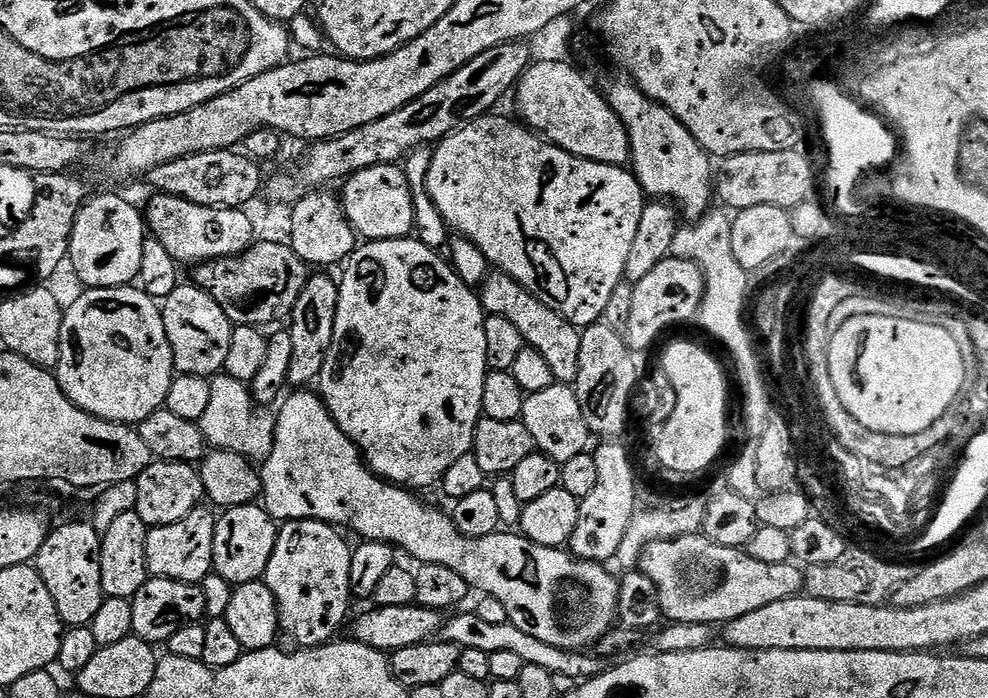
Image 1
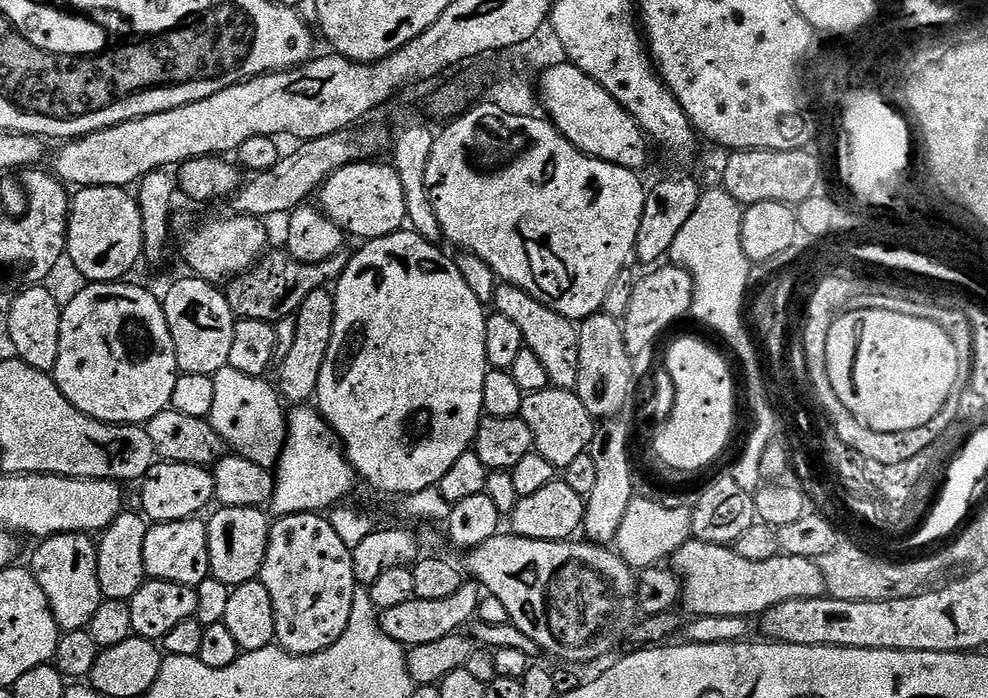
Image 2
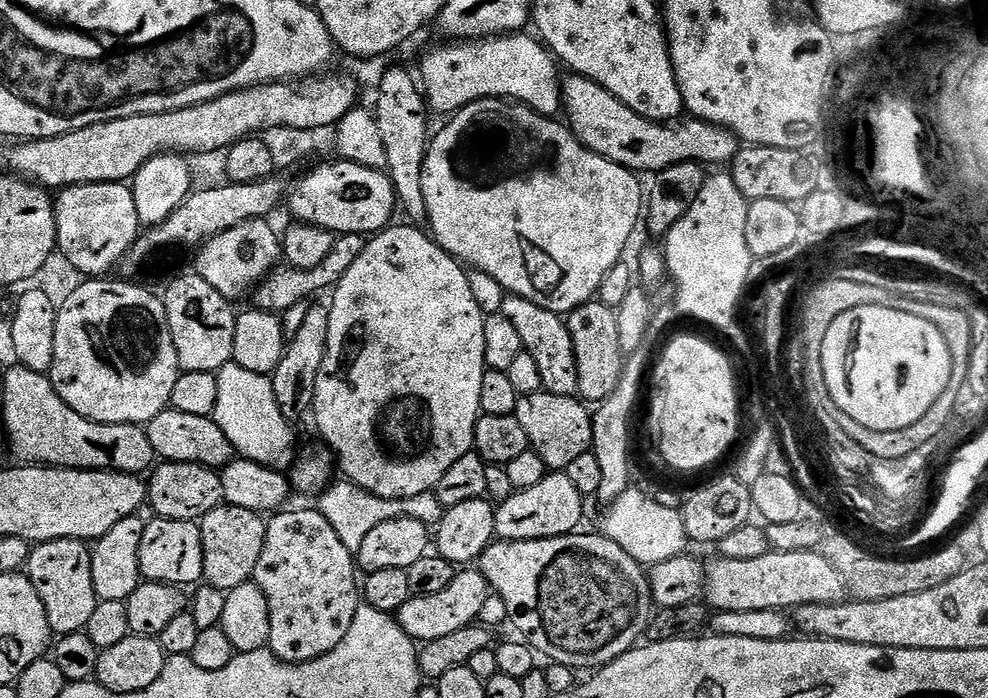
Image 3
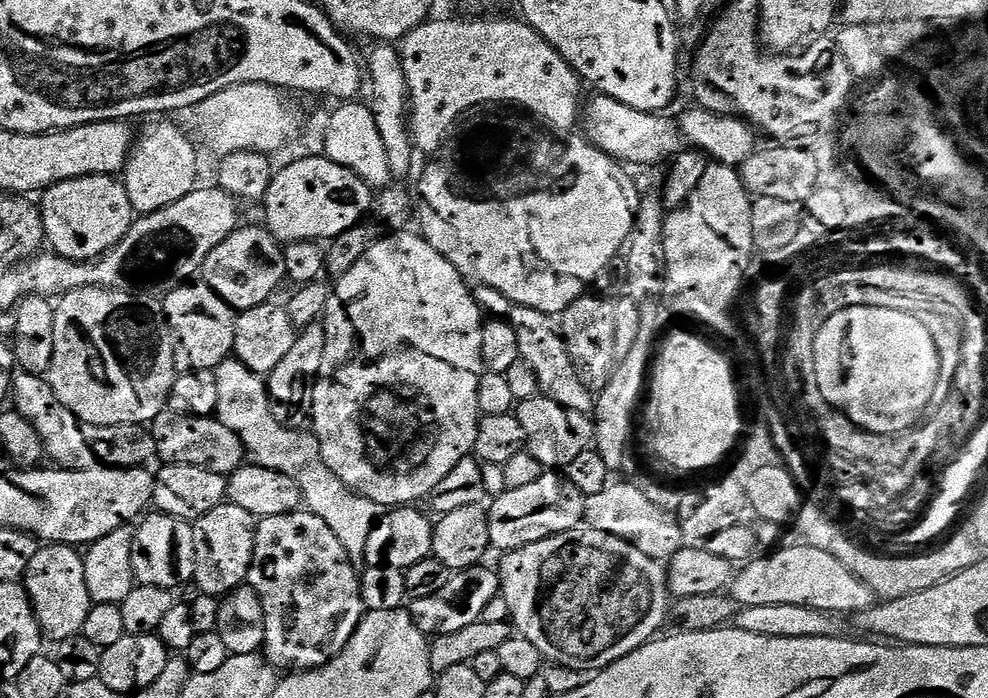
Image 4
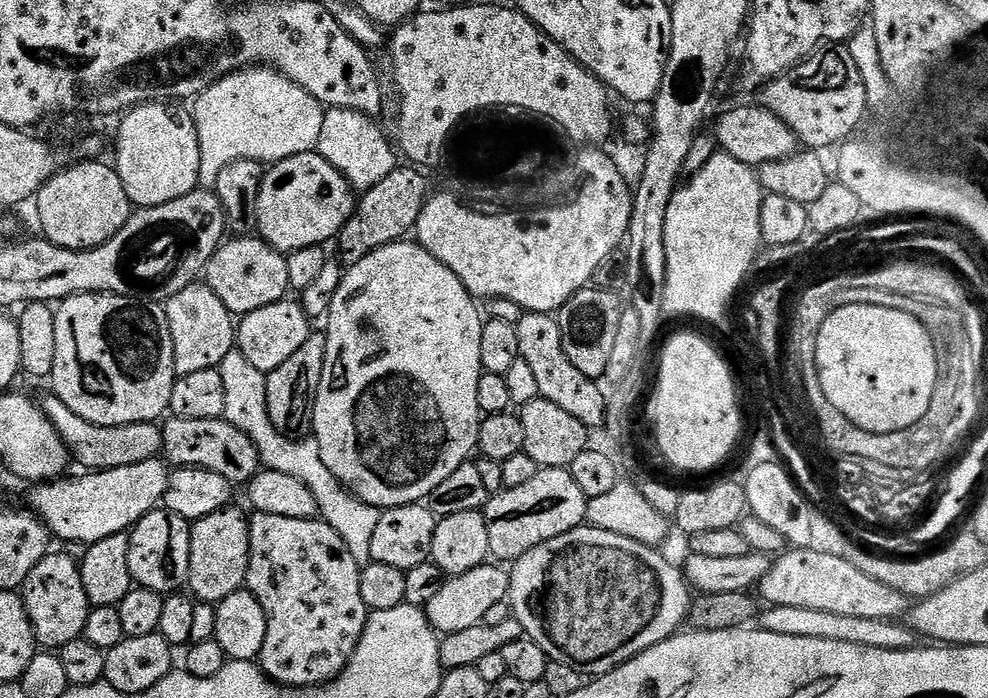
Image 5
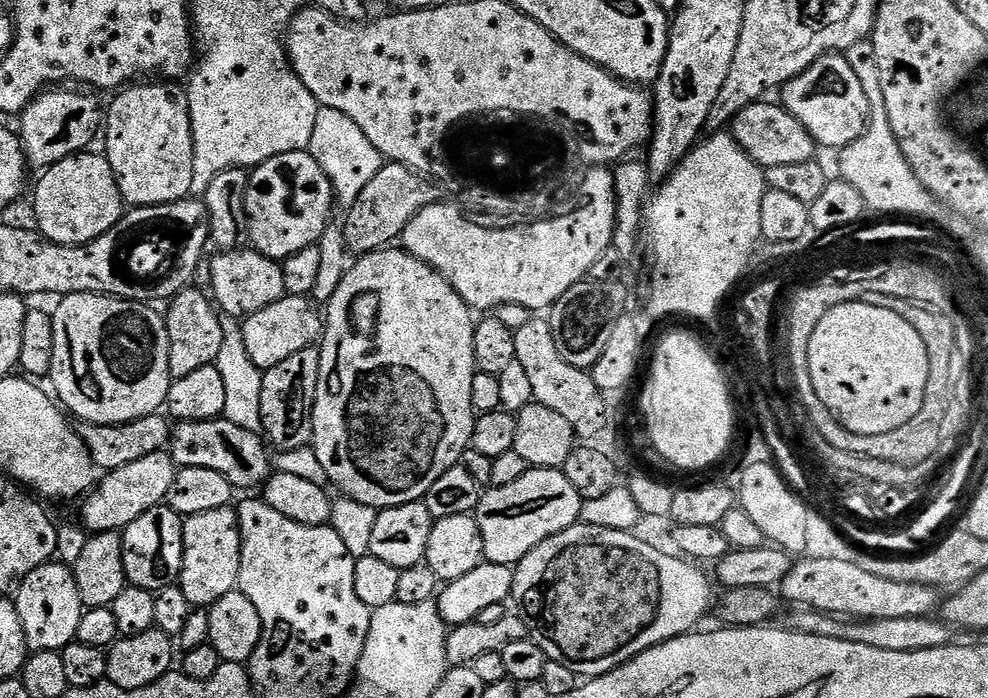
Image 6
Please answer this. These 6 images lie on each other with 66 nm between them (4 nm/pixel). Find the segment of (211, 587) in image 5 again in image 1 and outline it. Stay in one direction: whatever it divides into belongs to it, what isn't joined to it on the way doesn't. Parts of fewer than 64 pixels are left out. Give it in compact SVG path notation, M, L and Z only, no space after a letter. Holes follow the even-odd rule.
M259 503L223 509L216 521L214 534L212 566L215 575L226 578L226 582L233 586L261 579L270 556L274 554L277 531L277 521Z

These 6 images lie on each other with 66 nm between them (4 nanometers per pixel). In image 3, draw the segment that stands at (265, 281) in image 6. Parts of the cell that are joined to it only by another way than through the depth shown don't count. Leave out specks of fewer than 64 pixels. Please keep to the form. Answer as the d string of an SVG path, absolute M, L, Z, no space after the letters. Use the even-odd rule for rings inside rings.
M267 219L247 220L207 240L195 257L195 275L210 282L218 294L230 301L239 302L243 296L251 297L282 260L281 233L276 233L268 223Z

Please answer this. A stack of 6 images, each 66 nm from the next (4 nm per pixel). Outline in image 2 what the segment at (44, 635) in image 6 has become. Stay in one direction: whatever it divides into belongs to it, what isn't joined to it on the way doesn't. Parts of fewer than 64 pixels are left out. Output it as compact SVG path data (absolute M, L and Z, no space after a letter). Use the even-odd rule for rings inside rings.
M59 532L37 544L40 545L32 556L30 571L38 586L42 586L42 594L46 594L46 602L50 602L58 626L64 632L87 629L102 599L98 586L97 541L82 532Z

